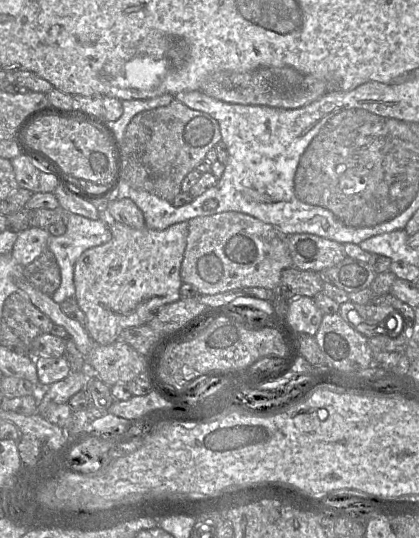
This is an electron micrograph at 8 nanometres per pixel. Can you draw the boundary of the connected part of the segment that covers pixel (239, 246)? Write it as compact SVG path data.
M221 212L188 221L189 229L180 269L182 283L193 285L200 295L233 289L278 289L282 271L292 267L288 235L273 225L241 212Z

